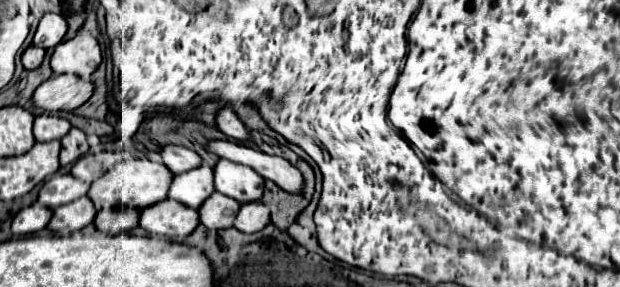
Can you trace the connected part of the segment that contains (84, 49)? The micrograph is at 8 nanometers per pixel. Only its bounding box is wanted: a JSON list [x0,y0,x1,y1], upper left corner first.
[51,34,101,78]

